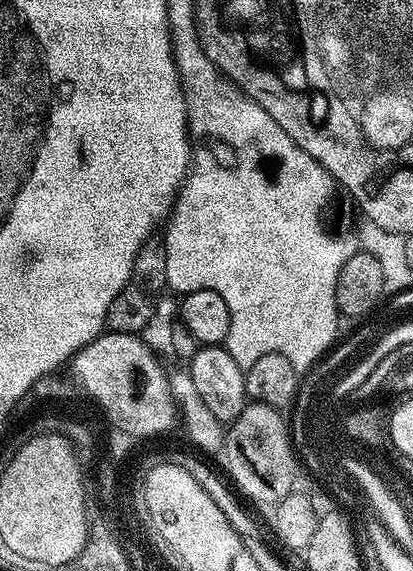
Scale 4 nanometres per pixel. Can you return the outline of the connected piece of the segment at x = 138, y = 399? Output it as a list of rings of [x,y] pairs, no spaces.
[[[113,331],[100,334],[94,343],[73,356],[73,370],[82,375],[87,387],[111,408],[111,415],[121,428],[135,432],[159,431],[172,424],[172,408],[176,401],[168,372],[163,372],[158,357],[141,339],[138,334]]]

